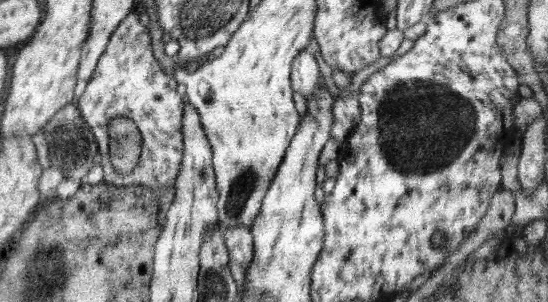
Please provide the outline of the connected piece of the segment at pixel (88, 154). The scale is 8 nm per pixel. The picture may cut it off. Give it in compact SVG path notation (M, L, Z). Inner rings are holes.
M75 103L60 108L59 112L54 114L53 118L50 118L48 124L44 126L44 130L45 138L49 144L52 168L61 170L64 176L74 180L87 176L89 170L94 167L93 159L98 154L98 144Z

